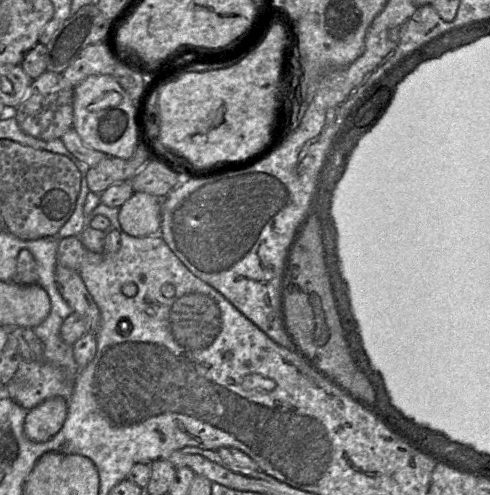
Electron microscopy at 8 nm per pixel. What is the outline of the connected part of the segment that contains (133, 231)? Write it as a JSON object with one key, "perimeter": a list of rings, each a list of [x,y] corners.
{"perimeter":[[[135,192],[119,209],[122,229],[133,237],[147,237],[160,232],[162,198]]]}

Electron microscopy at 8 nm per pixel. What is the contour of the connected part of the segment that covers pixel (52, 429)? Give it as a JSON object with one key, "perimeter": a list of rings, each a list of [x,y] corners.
{"perimeter":[[[49,398],[33,409],[25,417],[24,432],[34,442],[45,442],[62,428],[68,412],[68,399]]]}

